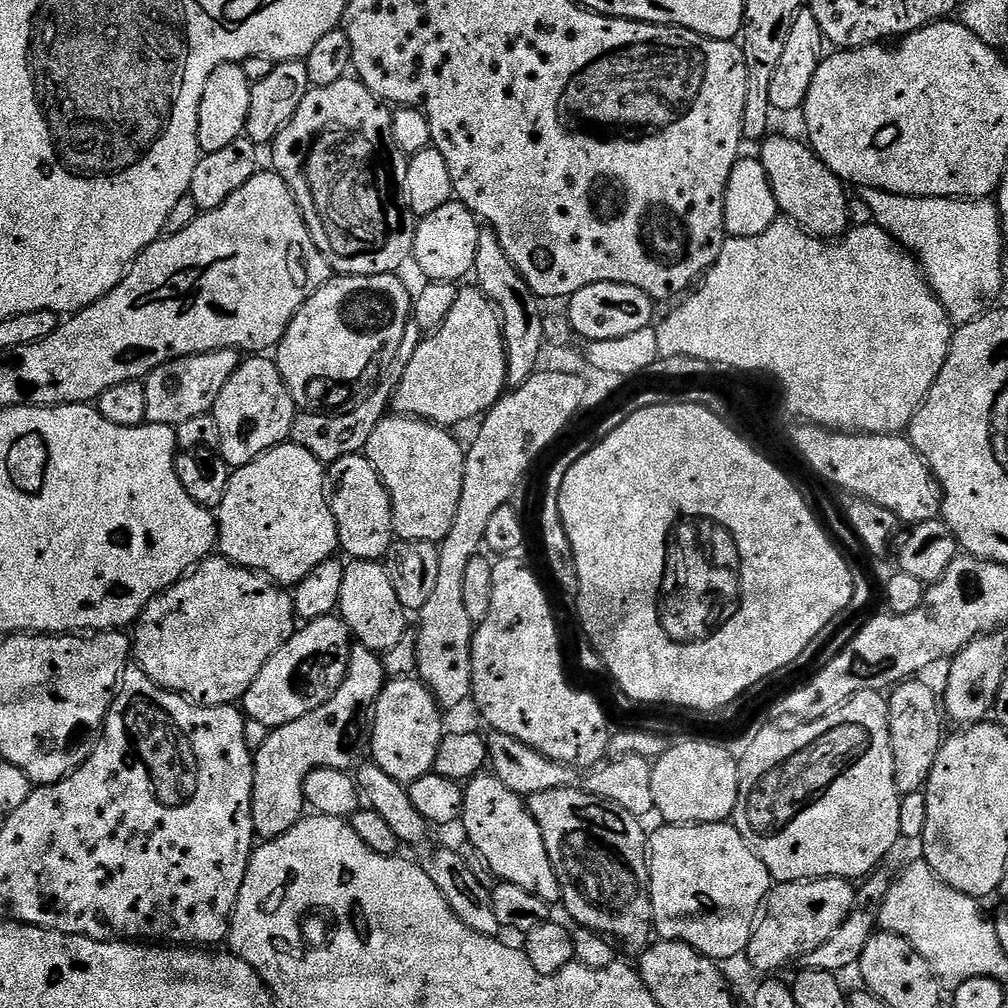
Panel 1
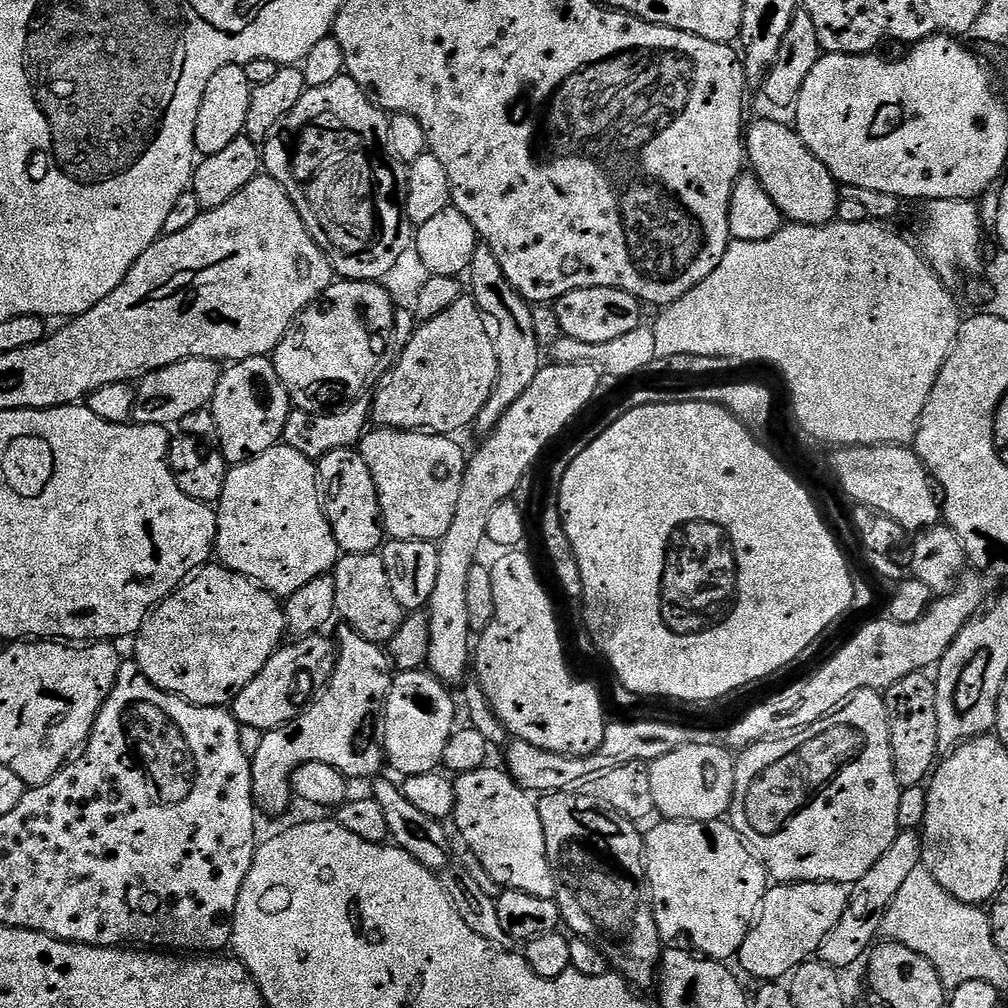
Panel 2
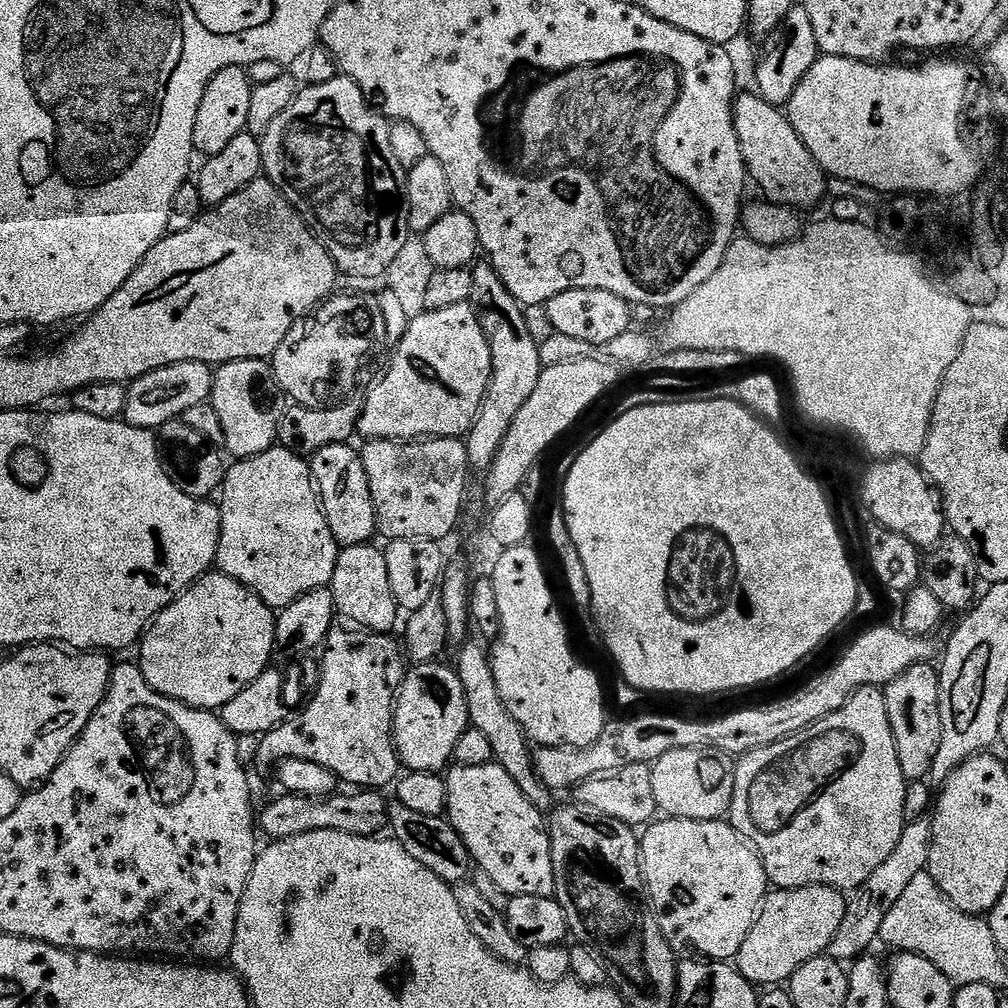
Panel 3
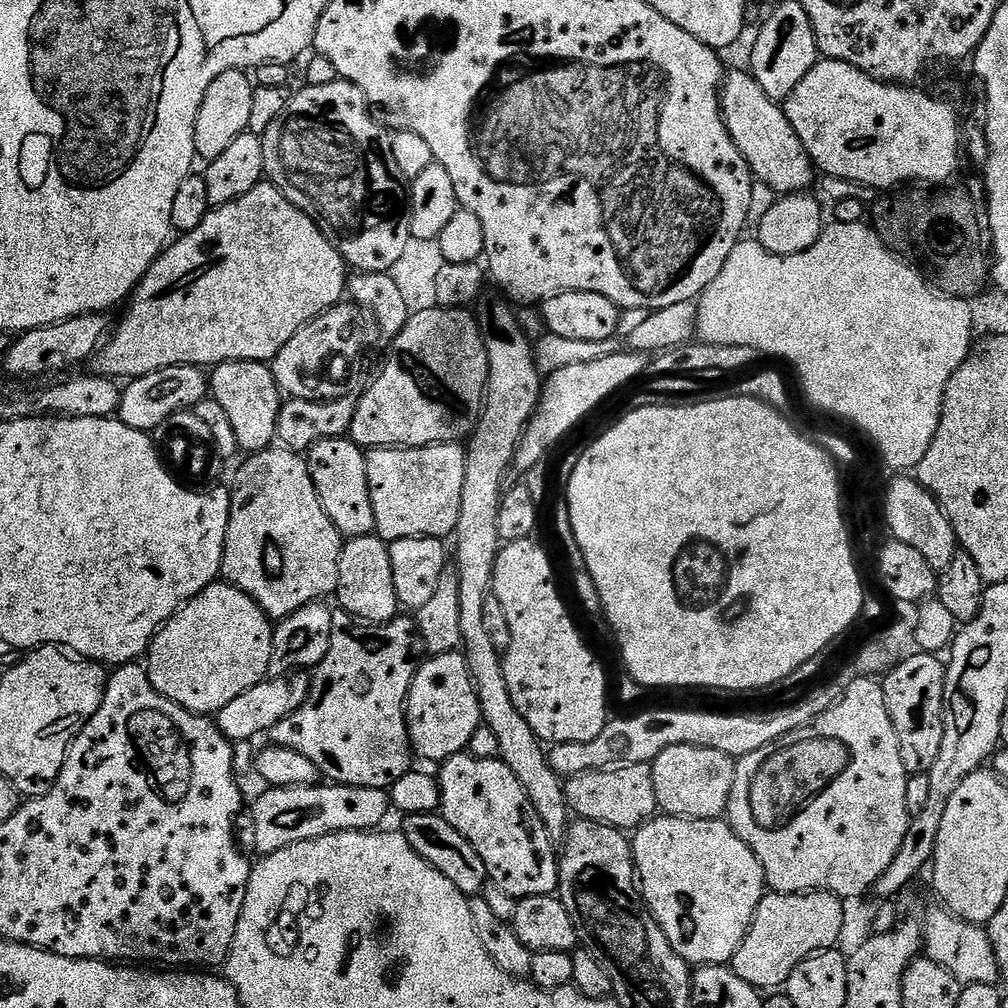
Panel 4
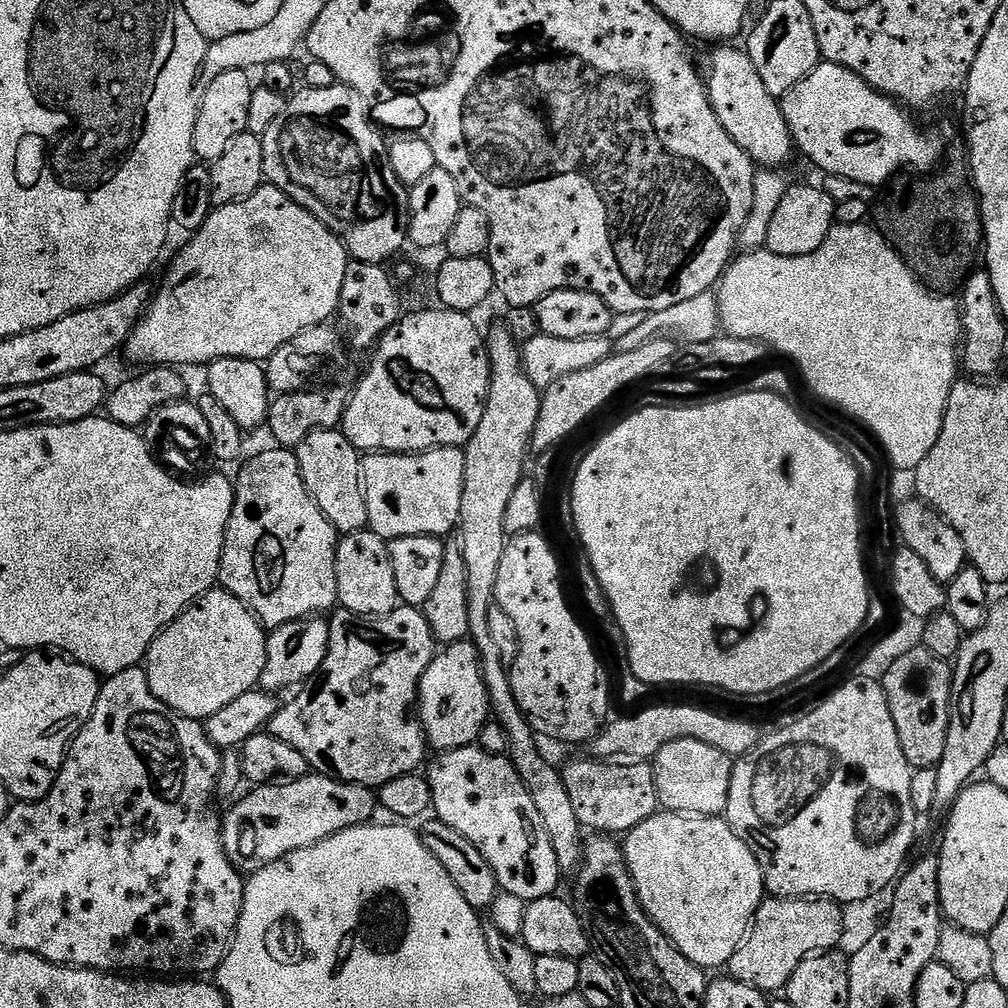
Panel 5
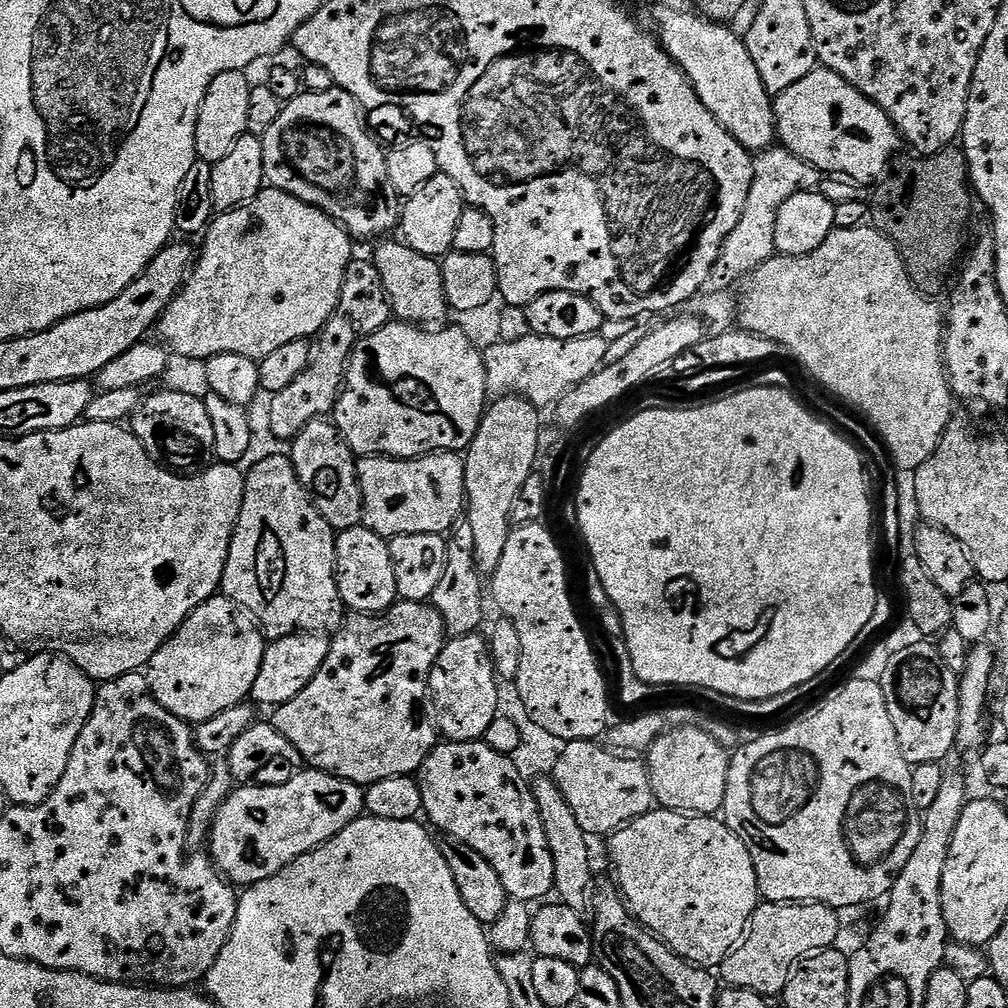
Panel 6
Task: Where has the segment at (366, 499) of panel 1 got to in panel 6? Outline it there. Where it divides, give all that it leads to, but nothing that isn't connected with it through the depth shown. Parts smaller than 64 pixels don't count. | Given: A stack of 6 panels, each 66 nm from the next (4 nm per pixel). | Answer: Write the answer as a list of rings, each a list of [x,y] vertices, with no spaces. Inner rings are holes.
[[[327,419],[310,422],[310,426],[306,426],[306,430],[302,430],[302,434],[298,434],[296,439],[291,441],[290,448],[292,448],[290,459],[294,470],[298,474],[302,486],[312,497],[313,506],[320,511],[322,518],[326,518],[328,525],[337,533],[361,527],[364,518],[364,499],[360,489],[360,479],[356,473],[357,457],[349,450],[346,441],[340,437],[335,423],[329,422]]]

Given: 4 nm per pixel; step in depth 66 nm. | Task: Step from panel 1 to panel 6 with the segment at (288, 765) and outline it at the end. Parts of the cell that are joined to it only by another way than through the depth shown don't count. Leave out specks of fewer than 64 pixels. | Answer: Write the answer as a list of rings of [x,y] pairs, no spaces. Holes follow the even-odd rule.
[[[400,600],[382,613],[379,614],[348,614],[345,615],[344,624],[331,637],[332,645],[326,654],[326,662],[322,662],[322,670],[314,674],[314,682],[298,694],[298,698],[290,698],[290,702],[281,704],[279,708],[271,713],[270,723],[272,727],[302,754],[305,765],[309,769],[317,772],[329,772],[332,776],[342,778],[351,784],[367,786],[374,782],[382,782],[382,778],[398,778],[399,776],[412,776],[419,773],[421,766],[426,762],[426,758],[435,750],[438,743],[438,729],[431,719],[428,720],[422,713],[416,712],[429,699],[428,683],[430,674],[434,670],[434,662],[438,662],[438,654],[442,654],[446,643],[446,629],[442,622],[442,614],[433,608],[431,603],[410,602],[409,600]]]

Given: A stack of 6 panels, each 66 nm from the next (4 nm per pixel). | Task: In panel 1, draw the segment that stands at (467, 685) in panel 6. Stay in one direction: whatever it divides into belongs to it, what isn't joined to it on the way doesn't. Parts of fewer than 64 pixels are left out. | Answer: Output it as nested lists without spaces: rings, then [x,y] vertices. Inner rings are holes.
[[[419,678],[388,680],[376,699],[376,707],[370,713],[371,763],[386,770],[390,778],[405,786],[429,775],[436,767],[438,746],[446,735],[444,720],[440,715],[442,709],[439,702]]]

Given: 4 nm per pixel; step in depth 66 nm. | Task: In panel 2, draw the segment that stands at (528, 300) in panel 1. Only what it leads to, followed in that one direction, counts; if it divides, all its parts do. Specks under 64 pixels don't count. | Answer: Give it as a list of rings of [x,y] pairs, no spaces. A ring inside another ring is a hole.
[[[477,247],[474,258],[470,262],[466,279],[472,283],[470,295],[478,310],[484,315],[484,325],[486,332],[490,334],[494,354],[498,358],[498,374],[494,382],[494,390],[490,398],[486,398],[486,406],[478,414],[474,428],[480,431],[480,434],[487,434],[498,426],[502,414],[526,394],[530,382],[539,374],[542,367],[542,349],[538,338],[534,338],[534,314],[532,313],[533,305],[524,299],[518,290],[510,284],[510,278],[502,274],[502,266],[498,266],[498,258],[488,247]]]

